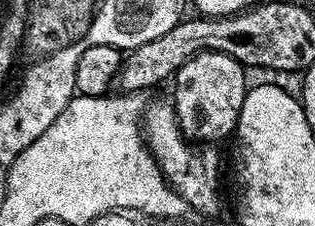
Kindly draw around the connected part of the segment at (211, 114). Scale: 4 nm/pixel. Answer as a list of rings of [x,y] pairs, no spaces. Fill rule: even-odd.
[[[197,52],[172,77],[173,97],[171,103],[181,132],[193,142],[217,142],[224,136],[234,135],[239,110],[247,91],[246,69],[232,56],[225,53]]]

